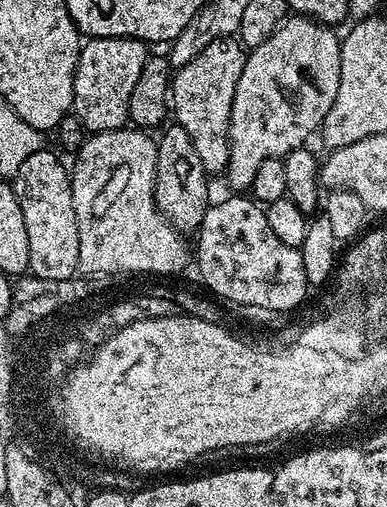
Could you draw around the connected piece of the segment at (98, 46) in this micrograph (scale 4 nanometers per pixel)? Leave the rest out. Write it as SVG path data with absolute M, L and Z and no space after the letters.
M90 38L82 45L73 77L72 113L77 115L86 131L102 134L120 130L129 122L131 91L135 89L135 84L139 81L139 72L143 72L143 64L149 57L150 47L138 38Z

